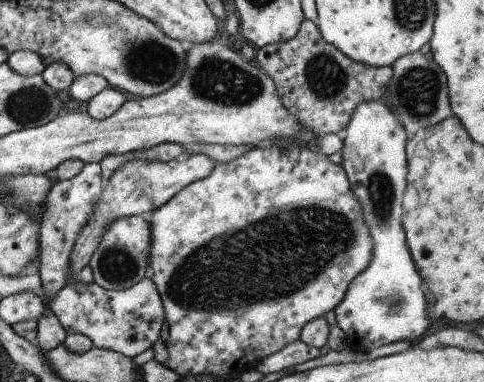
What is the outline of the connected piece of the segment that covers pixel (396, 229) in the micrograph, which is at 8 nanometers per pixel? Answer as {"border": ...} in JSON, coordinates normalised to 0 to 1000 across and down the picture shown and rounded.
{"border":[[[754,267],[742,275],[727,298],[725,317],[713,335],[717,356],[707,369],[707,435],[717,455],[727,503],[748,545],[752,586],[760,594],[769,620],[769,665],[762,694],[750,715],[733,723],[719,746],[711,780],[692,804],[694,848],[713,869],[713,908],[733,921],[762,921],[769,914],[820,898],[820,893],[857,893],[866,887],[897,838],[884,817],[878,788],[874,736],[866,709],[853,688],[849,662],[841,657],[837,605],[829,594],[833,563],[833,505],[841,490],[839,380],[843,353],[826,325],[822,306],[804,272],[783,267]]]}

